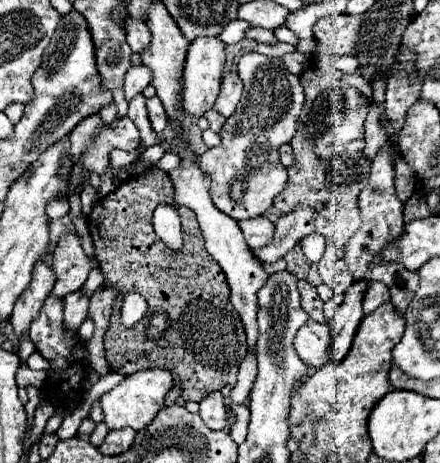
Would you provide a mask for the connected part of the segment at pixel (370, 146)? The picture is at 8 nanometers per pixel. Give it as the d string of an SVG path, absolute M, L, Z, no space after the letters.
M374 102L370 106L370 112L368 112L368 118L366 118L366 136L364 138L366 138L364 152L366 152L366 156L370 160L374 160L378 148L382 148L382 144L388 140L386 130L384 130L384 124L382 124L380 108L374 106Z

